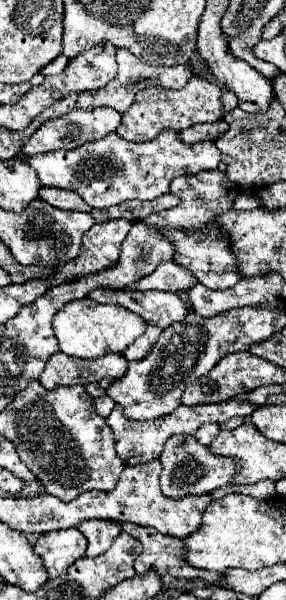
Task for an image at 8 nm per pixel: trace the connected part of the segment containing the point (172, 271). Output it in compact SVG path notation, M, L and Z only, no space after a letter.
M164 261L156 267L156 273L140 277L132 285L128 285L130 291L148 291L148 289L160 289L160 291L178 291L178 289L190 289L198 281L188 273L188 269L176 265L174 261Z

